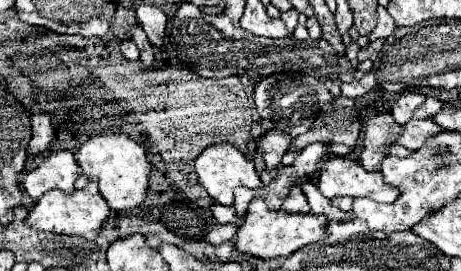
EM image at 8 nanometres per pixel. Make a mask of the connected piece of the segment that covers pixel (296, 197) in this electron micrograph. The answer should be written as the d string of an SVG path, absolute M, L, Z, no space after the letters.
M290 187L290 193L282 201L282 209L288 213L310 213L310 205L300 187Z

